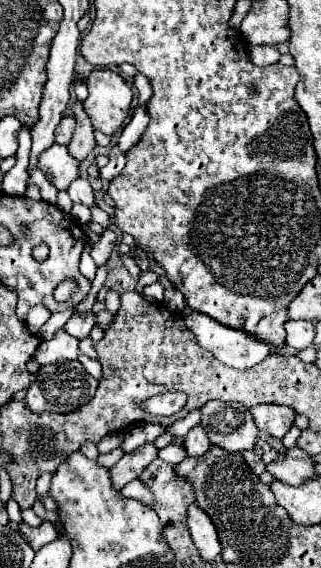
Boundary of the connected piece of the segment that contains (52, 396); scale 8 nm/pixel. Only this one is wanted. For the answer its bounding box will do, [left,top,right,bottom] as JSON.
[24,361,98,413]

